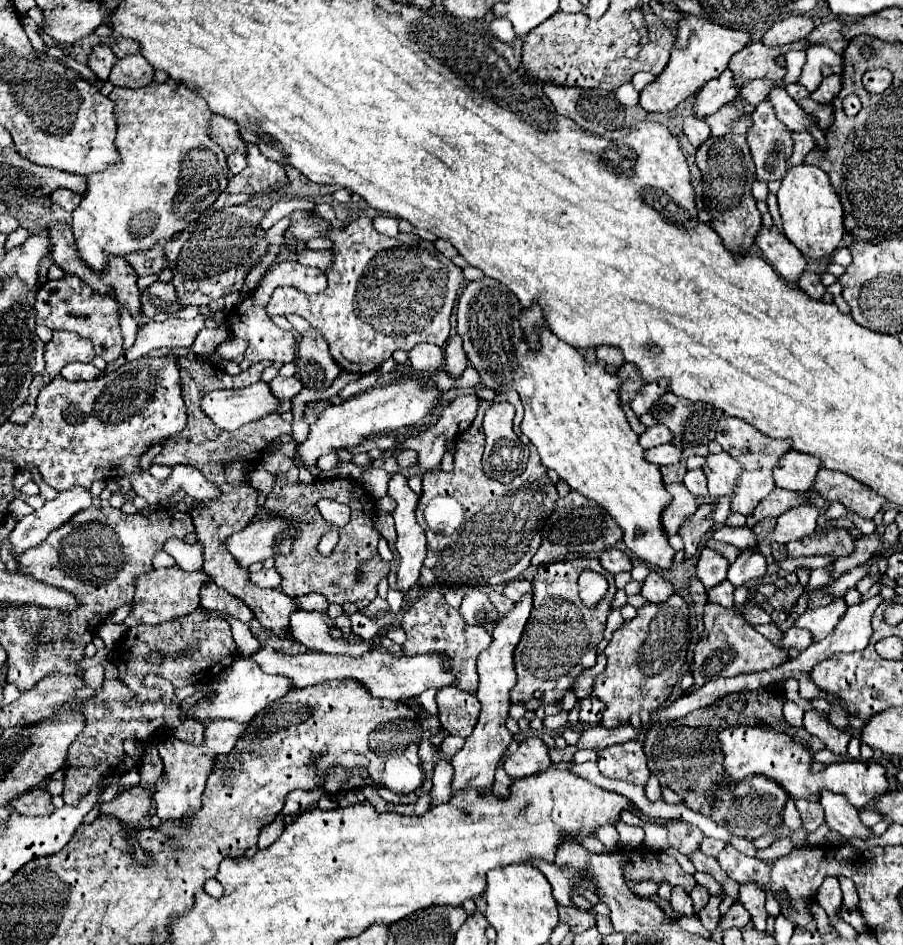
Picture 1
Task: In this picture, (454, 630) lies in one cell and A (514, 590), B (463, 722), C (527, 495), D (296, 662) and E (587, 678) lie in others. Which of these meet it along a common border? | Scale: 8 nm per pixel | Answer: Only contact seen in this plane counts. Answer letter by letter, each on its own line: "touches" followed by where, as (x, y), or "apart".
A: apart
B: touches (463, 689)
C: touches (431, 586)
D: touches (437, 653)
E: apart

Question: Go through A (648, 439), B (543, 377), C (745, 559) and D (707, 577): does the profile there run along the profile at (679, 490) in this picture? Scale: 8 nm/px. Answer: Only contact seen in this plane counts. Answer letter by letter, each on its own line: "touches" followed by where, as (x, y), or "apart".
A: apart
B: touches (665, 508)
C: apart
D: apart

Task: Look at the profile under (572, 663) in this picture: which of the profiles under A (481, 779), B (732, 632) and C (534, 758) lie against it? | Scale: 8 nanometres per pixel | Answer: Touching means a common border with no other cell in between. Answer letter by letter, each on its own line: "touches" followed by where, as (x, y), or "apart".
A: touches (515, 649)
B: apart
C: apart

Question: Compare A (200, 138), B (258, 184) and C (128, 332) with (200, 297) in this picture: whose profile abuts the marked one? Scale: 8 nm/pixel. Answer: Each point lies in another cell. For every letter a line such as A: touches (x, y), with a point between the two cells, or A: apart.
A: touches (183, 229)
B: touches (221, 209)
C: apart

